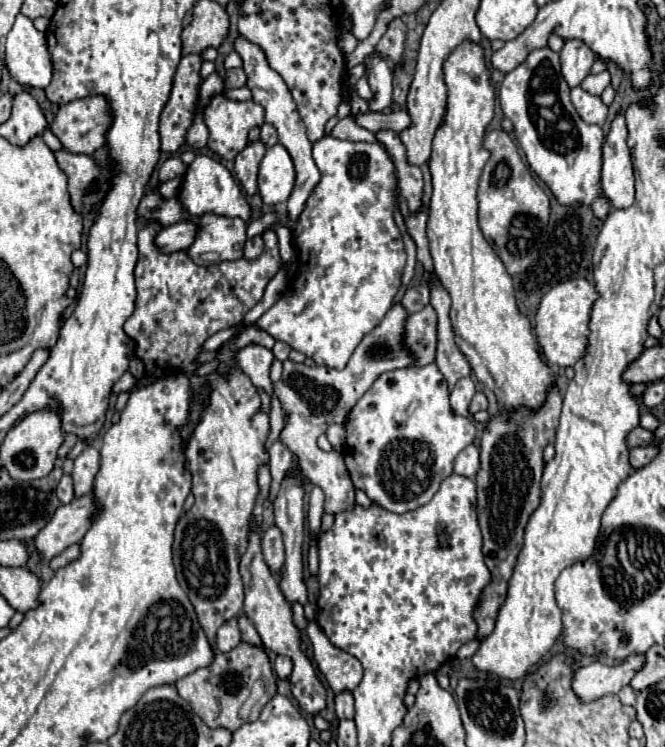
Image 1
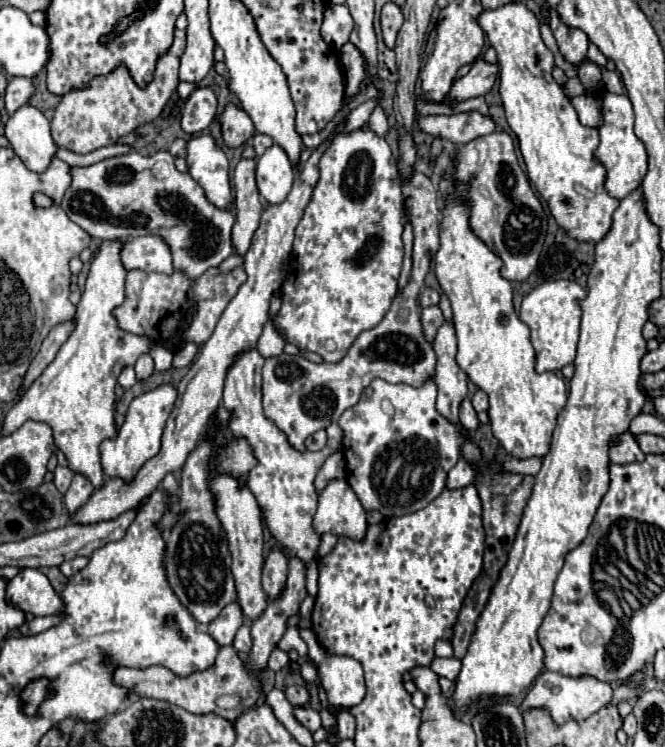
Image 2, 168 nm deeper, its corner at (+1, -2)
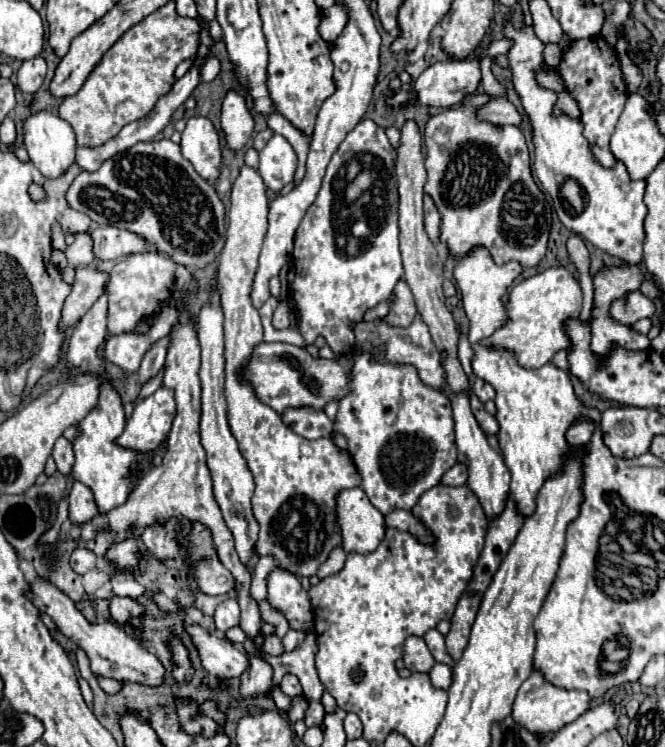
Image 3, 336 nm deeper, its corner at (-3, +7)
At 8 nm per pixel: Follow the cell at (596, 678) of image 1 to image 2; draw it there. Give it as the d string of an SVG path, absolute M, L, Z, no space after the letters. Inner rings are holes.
M542 671L540 677L530 687L530 691L526 693L524 701L520 703L520 711L546 709L556 725L564 725L570 719L574 719L574 721L588 719L592 713L596 713L598 709L608 705L610 699L612 699L610 683L598 681L598 679L588 677L588 675L584 675L584 677L566 677L566 675L560 675L560 673Z

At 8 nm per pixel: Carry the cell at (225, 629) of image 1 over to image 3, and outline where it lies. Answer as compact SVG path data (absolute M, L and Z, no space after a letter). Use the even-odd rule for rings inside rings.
M228 598L222 604L218 604L216 614L214 614L214 622L216 622L216 628L222 632L230 630L232 626L238 626L238 622L240 622L238 602L234 598Z

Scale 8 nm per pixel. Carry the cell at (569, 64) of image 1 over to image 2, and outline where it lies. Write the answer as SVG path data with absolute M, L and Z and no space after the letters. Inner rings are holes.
M556 7L548 9L548 25L556 37L556 43L560 47L560 53L566 57L566 61L574 63L574 65L582 65L586 59L586 51L588 51L588 37L584 31L574 29L564 25L564 21L560 19Z

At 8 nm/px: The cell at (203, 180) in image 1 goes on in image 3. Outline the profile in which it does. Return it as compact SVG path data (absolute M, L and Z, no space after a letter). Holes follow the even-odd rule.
M192 116L182 132L182 156L192 162L196 172L208 182L218 180L224 162L220 148L220 134L208 118Z

